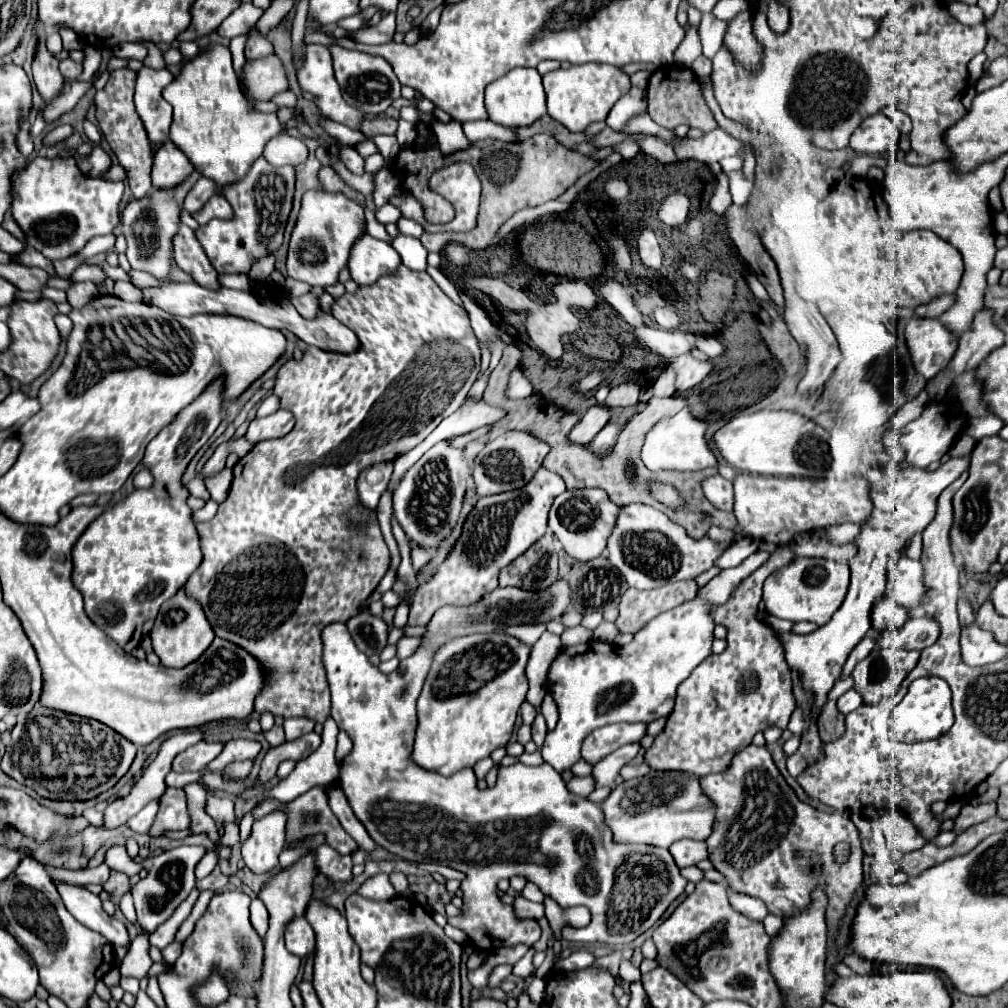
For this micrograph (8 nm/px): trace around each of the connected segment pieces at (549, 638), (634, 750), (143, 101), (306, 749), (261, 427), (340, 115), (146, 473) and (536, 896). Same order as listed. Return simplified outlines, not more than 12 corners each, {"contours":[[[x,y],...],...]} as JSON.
{"contours":[[[544,632],[532,646],[526,676],[528,702],[540,710],[546,672],[562,650],[558,636]],[[626,744],[592,770],[596,786],[614,786],[616,774],[638,754],[640,744]],[[146,66],[134,104],[152,144],[170,132],[172,106],[162,90],[174,76]],[[310,732],[266,752],[260,782],[274,778],[284,760],[308,758],[322,742]],[[276,410],[254,418],[245,438],[250,444],[278,438],[294,427],[294,416]],[[306,46],[298,72],[326,118],[360,130],[362,112],[340,96],[325,46]],[[140,470],[134,476],[136,488],[150,488],[154,476],[150,470]],[[526,883],[521,895],[534,902],[543,903],[544,895],[535,884]]]}

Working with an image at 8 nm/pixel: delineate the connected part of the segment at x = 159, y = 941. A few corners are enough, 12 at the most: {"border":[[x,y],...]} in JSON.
{"border":[[198,890],[150,934],[150,944],[162,950],[174,940],[180,924],[190,916]]}

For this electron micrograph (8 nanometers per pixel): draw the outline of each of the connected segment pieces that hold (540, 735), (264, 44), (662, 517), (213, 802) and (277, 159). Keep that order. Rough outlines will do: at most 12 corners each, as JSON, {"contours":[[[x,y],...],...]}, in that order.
{"contours":[[[542,712],[532,722],[532,740],[542,748],[546,722]],[[256,26],[246,32],[246,58],[262,58],[272,44]],[[646,504],[620,508],[608,560],[638,590],[690,580],[722,548]],[[208,798],[206,812],[222,828],[234,822],[234,802]],[[288,134],[274,136],[264,158],[274,166],[298,166],[308,150]]]}

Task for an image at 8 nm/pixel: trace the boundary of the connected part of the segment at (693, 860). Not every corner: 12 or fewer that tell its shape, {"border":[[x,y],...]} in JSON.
{"border":[[680,840],[670,846],[680,868],[710,858],[706,842]]}

